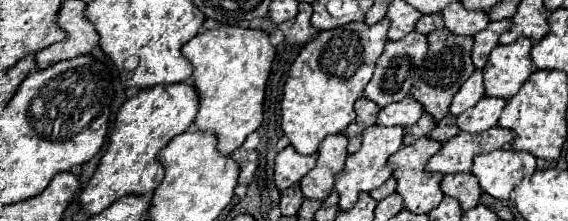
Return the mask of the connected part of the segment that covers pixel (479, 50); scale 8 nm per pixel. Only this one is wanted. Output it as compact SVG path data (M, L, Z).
M503 19L503 21L491 21L483 31L479 31L475 37L473 37L473 53L471 53L471 59L473 59L473 65L475 69L483 69L489 61L489 53L493 51L493 47L499 45L499 35L505 33L505 29L509 29L511 25L511 19Z

